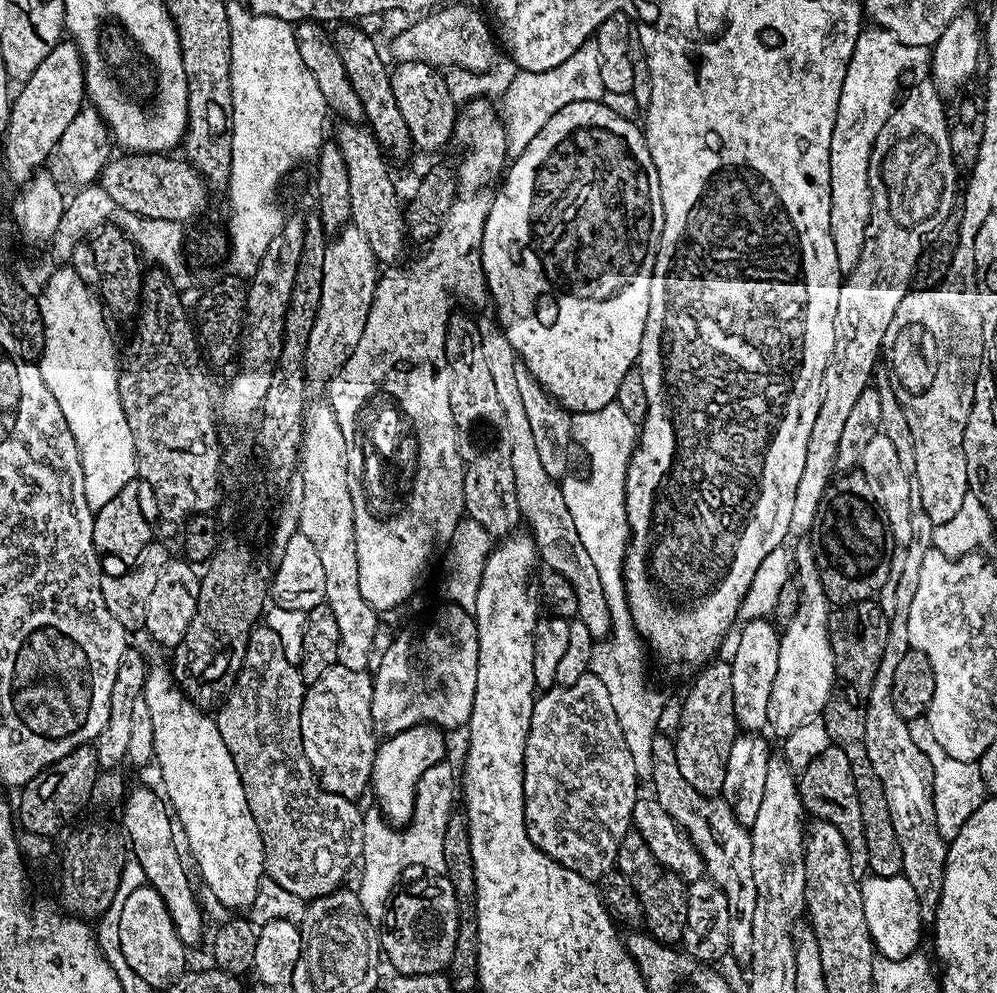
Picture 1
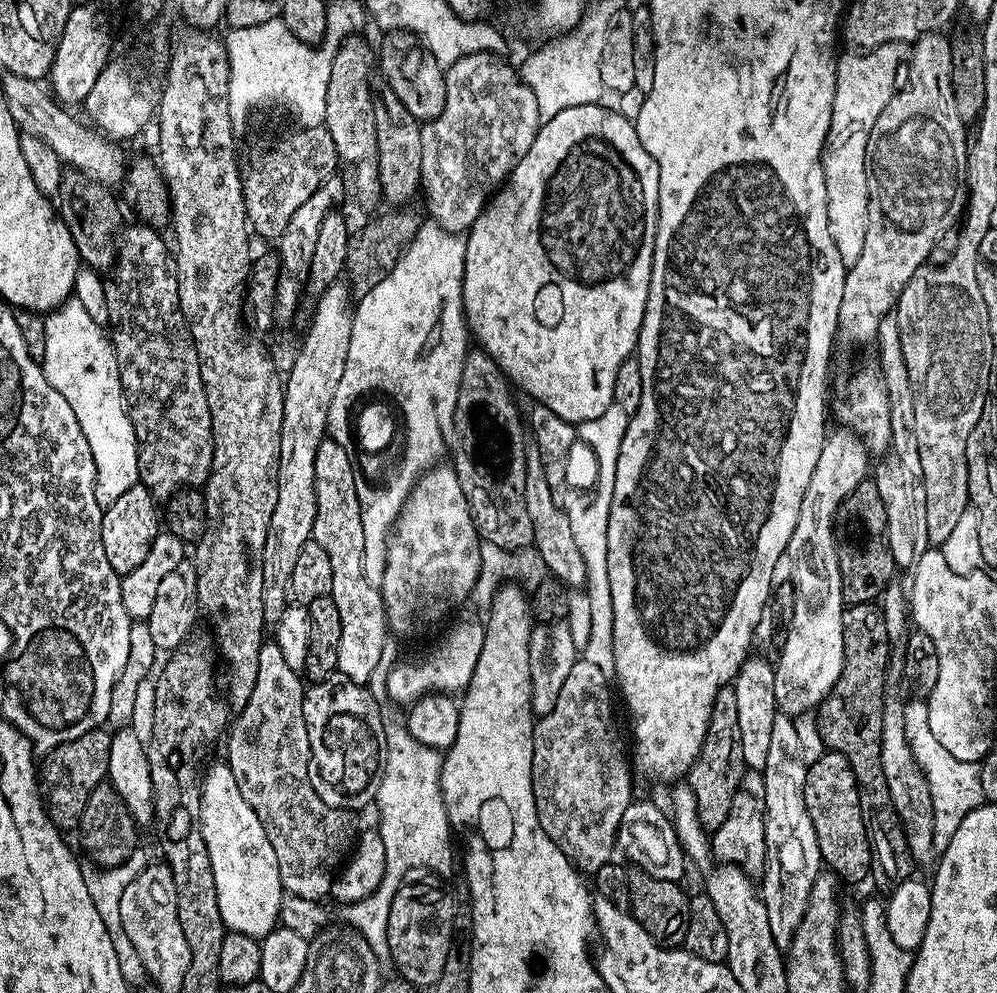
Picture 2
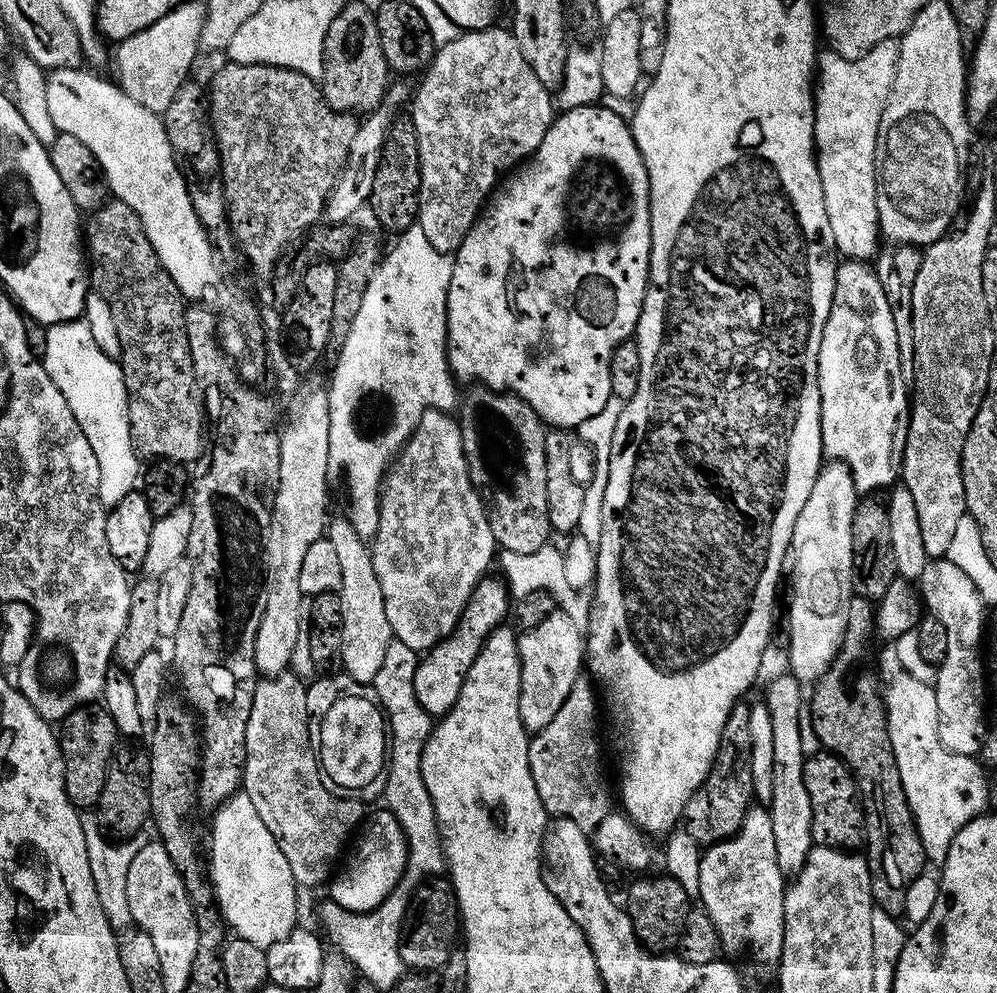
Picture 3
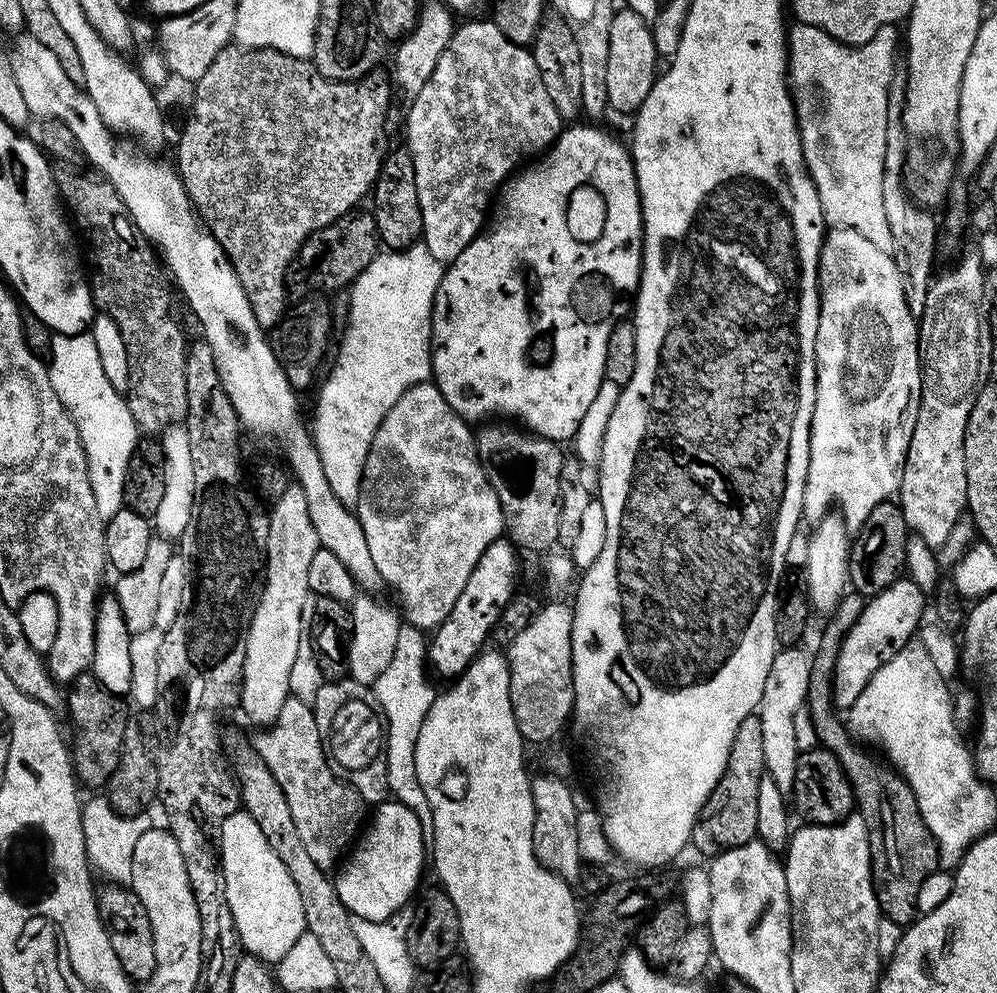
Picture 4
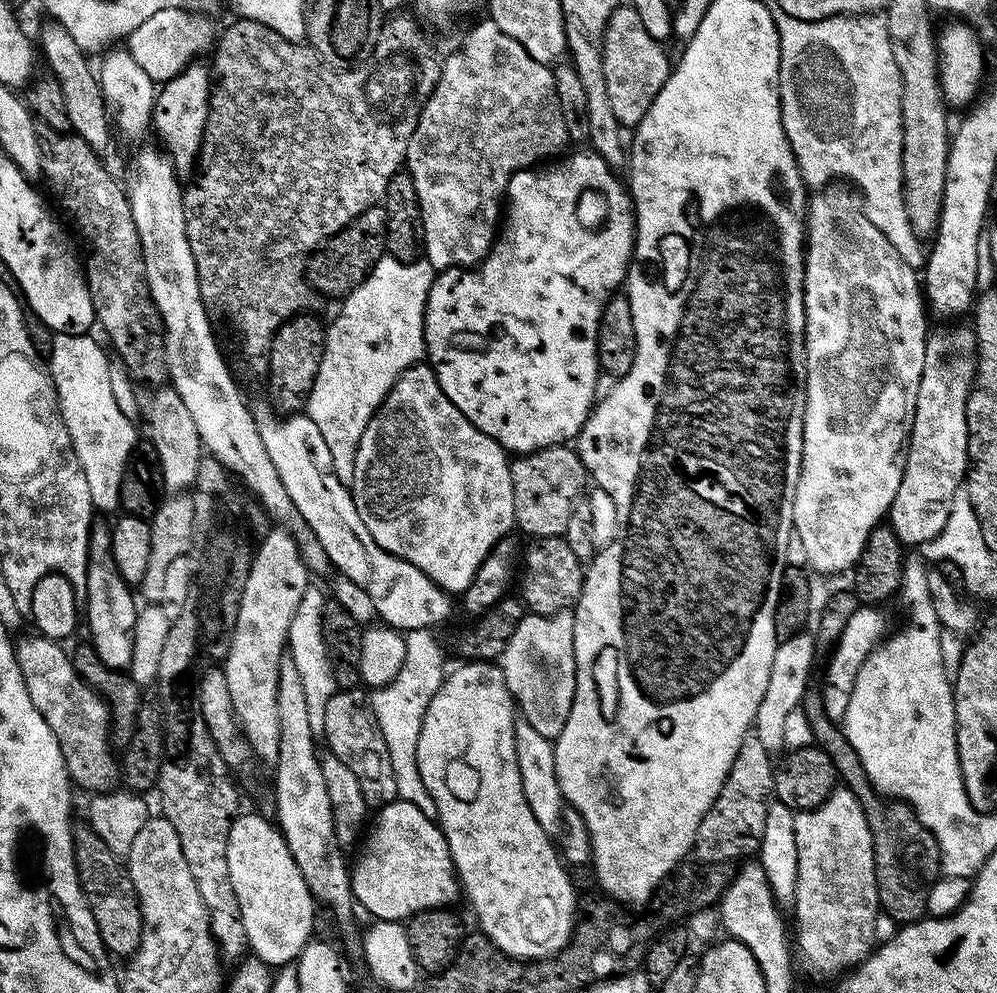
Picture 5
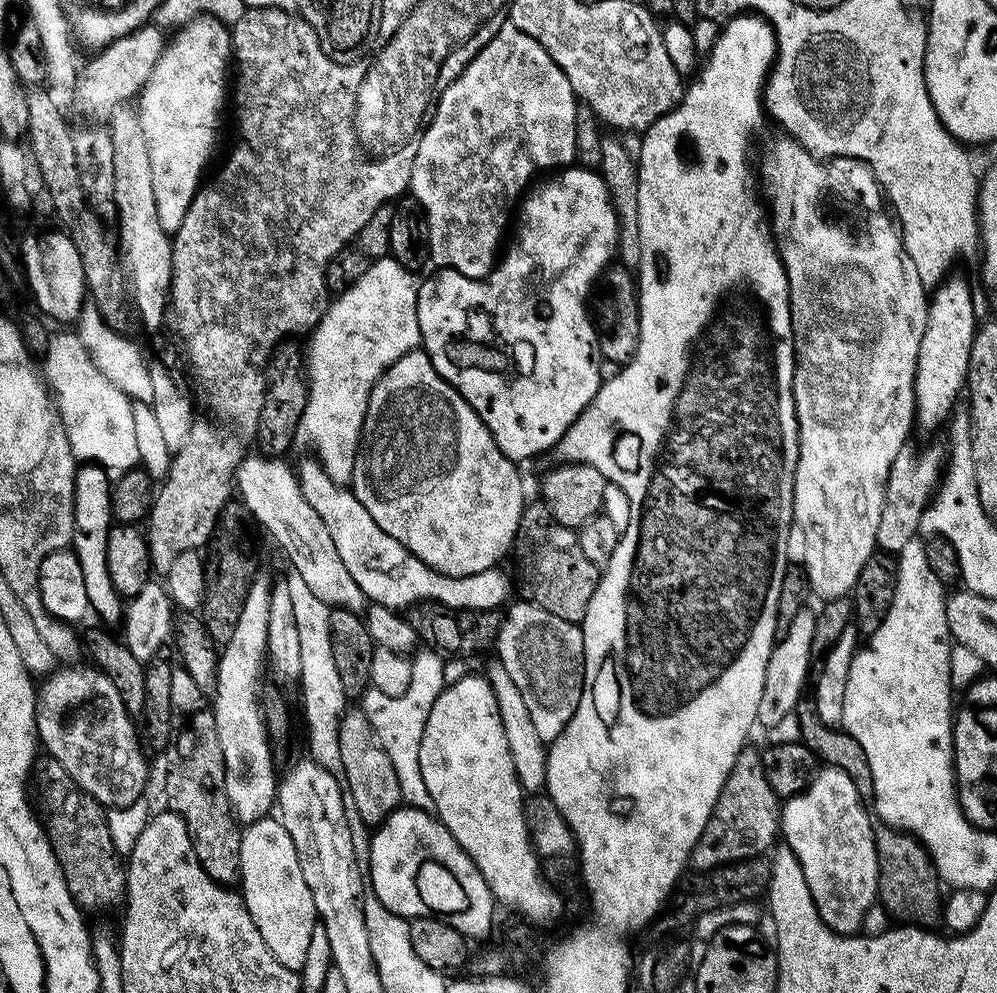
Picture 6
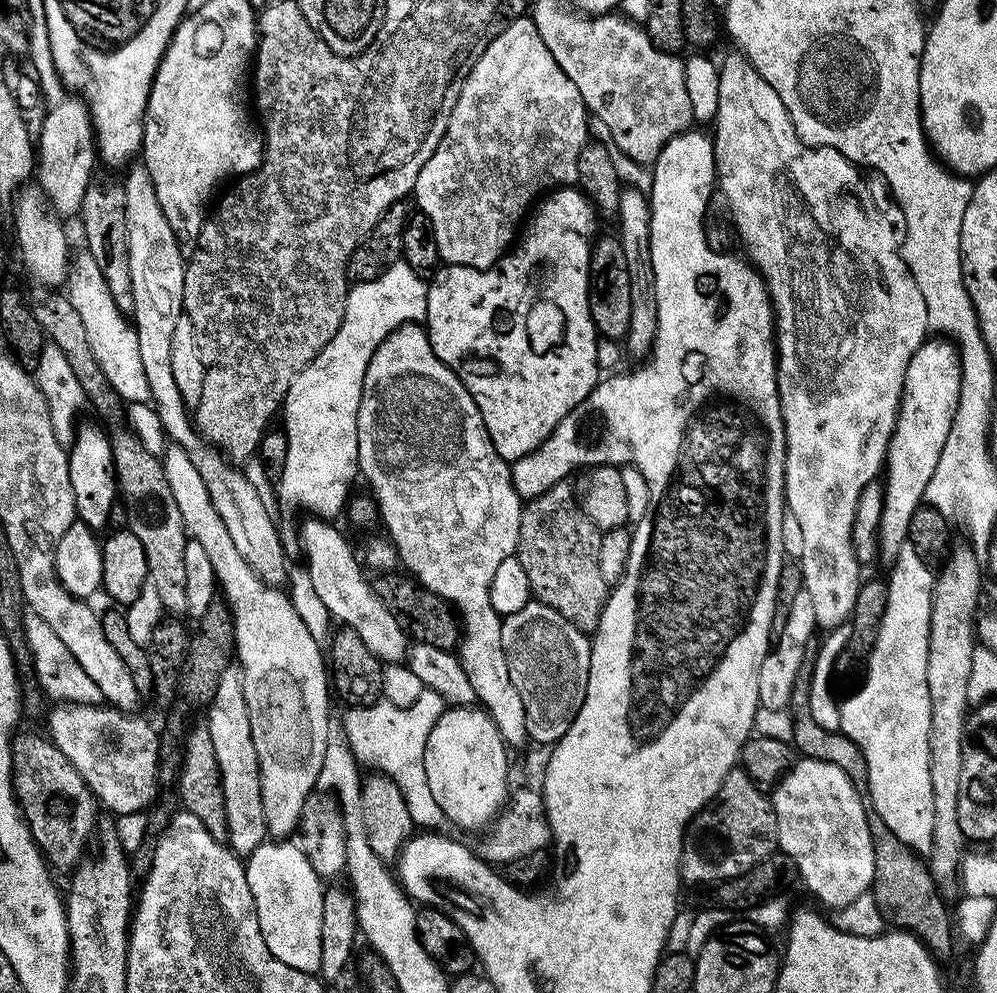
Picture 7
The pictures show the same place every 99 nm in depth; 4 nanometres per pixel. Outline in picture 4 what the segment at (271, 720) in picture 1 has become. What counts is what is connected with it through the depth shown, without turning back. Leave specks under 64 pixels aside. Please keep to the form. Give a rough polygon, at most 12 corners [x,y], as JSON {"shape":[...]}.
{"shape":[[313,705],[254,736],[314,866],[335,869],[366,805],[339,780]]}

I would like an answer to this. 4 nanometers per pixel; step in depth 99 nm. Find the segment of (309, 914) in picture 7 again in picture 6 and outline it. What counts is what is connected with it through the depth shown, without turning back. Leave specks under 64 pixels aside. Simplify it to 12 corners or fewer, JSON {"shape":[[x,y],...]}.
{"shape":[[279,819],[240,833],[244,904],[282,966],[318,923]]}

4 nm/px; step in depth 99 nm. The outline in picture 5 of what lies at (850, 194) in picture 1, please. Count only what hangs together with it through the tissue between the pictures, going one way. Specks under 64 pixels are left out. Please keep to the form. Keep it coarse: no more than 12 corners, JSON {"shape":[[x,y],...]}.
{"shape":[[779,10],[805,185],[852,186],[911,268],[904,87],[880,14]]}

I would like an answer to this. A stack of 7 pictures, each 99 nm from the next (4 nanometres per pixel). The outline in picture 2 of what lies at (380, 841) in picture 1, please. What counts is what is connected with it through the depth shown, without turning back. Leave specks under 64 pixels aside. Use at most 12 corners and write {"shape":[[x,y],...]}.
{"shape":[[384,717],[374,808],[386,868],[339,909],[381,962],[390,902],[415,868],[452,868],[442,752]]}

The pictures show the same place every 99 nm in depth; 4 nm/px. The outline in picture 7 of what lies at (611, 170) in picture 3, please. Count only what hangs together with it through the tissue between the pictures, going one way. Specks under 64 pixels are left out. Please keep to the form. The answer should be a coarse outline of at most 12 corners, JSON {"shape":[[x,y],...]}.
{"shape":[[549,191],[426,331],[502,459],[596,389],[598,213]]}

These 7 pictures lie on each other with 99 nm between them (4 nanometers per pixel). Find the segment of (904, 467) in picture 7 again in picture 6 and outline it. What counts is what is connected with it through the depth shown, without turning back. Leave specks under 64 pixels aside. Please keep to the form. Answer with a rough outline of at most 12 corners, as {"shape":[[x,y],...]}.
{"shape":[[957,274],[935,285],[918,346],[916,419],[951,417],[978,314]]}

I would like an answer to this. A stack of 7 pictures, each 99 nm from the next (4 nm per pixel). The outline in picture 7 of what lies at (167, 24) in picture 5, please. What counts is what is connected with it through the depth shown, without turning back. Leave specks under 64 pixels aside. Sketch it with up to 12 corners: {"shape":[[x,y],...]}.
{"shape":[[88,105],[44,117],[34,176],[53,212],[75,217],[98,149]]}

